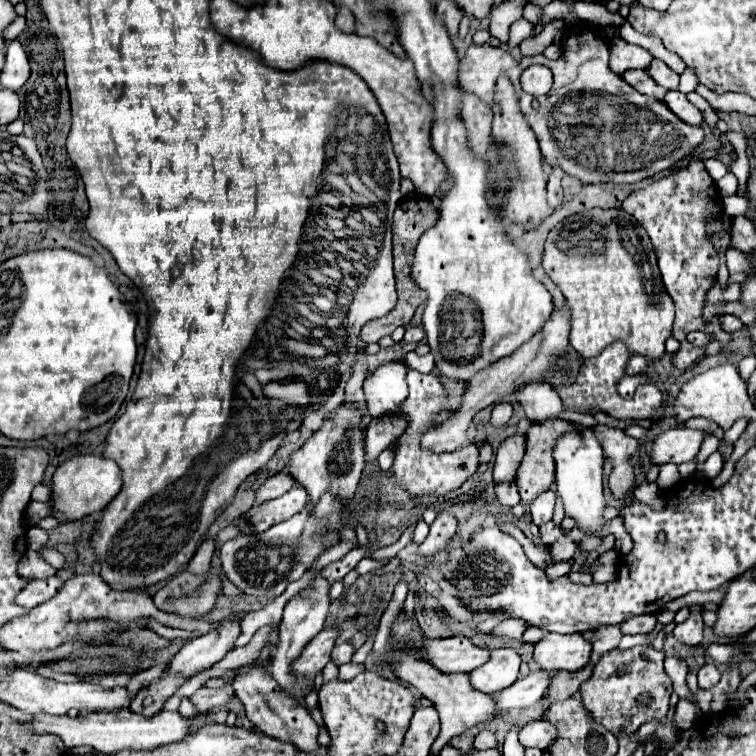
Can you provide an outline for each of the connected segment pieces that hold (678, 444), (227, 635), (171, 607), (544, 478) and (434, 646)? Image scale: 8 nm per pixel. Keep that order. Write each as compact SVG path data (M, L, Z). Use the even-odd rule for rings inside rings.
M676 427L660 433L654 439L650 459L654 465L664 463L686 463L698 455L702 439L706 437L704 431L692 431L686 427Z
M226 621L220 625L220 629L214 629L208 635L188 641L168 661L164 675L174 673L182 677L194 677L196 673L210 669L214 663L224 659L224 655L232 649L238 635L240 635L240 623Z
M210 567L200 575L182 571L154 595L154 605L160 611L176 613L186 619L204 617L214 609L214 603L222 593L222 577L222 569L216 567Z
M568 421L532 423L526 433L526 455L516 473L516 485L522 501L532 503L546 487L554 483L554 459L552 447L560 435L566 433Z
M450 637L450 639L428 639L422 647L424 655L446 673L470 673L486 659L490 659L490 649L476 647L466 637Z

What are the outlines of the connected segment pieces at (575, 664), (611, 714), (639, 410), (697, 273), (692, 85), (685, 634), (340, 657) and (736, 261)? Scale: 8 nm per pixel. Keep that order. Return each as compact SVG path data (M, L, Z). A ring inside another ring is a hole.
M546 633L542 641L534 645L534 661L546 671L578 671L590 663L592 643L586 641L580 633L574 635L560 635L560 633Z
M650 645L632 647L622 653L618 653L618 649L608 651L594 665L590 679L586 679L580 687L584 709L616 737L638 731L646 719L660 719L666 715L670 695L672 681L664 671L664 653Z
M624 343L608 345L598 357L584 361L584 367L574 385L556 387L560 399L564 401L566 407L572 407L572 409L582 409L582 407L592 409L594 407L616 419L650 419L664 401L664 395L656 389L656 385L638 385L632 399L622 399L616 391L616 383L624 377L624 367L626 367L628 359L630 359L630 353Z
M690 161L686 167L672 171L668 177L662 177L652 185L648 185L646 189L628 195L622 203L622 209L630 213L650 235L658 257L662 281L666 285L666 291L674 299L676 321L672 335L680 341L680 351L674 355L674 365L682 371L692 367L692 363L696 363L700 357L718 353L730 341L730 333L726 333L720 327L718 319L710 323L702 321L704 295L714 285L718 273L718 255L710 245L710 241L706 239L704 229L706 229L706 217L722 215L720 203L722 201L716 191L716 185L712 177L706 173L702 161ZM690 331L712 333L714 341L708 343L706 347L696 347L686 339Z
M686 69L686 71L680 75L678 90L682 91L682 93L686 95L686 93L694 91L694 89L696 89L696 85L698 85L698 81L696 81L696 75L694 75L690 69Z
M696 605L692 609L692 615L674 627L674 637L682 643L682 645L688 645L688 647L696 647L698 643L702 643L702 629L704 629L704 623L702 623L702 609Z
M344 641L344 643L338 643L338 645L334 647L334 651L332 651L332 661L334 661L336 665L344 665L344 663L350 663L352 655L354 655L354 649L352 649L350 641Z
M728 249L726 261L728 261L728 269L730 269L728 285L744 283L744 279L748 279L748 255L742 251L736 251L736 249Z

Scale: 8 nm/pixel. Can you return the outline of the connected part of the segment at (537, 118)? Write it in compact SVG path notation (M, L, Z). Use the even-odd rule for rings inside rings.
M578 25L564 39L562 47L564 53L558 61L538 61L554 75L554 87L544 97L522 91L520 69L508 71L520 97L522 113L552 167L562 167L582 183L638 183L672 169L688 151L702 143L704 133L700 127L682 123L662 101L634 91L634 87L610 71L608 43L596 31ZM576 93L586 95L586 99L564 99ZM608 117L618 117L612 129L606 129ZM628 117L640 119L628 121Z

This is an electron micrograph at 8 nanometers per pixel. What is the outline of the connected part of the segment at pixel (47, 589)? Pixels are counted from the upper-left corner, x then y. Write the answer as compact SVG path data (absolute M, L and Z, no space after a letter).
M54 575L54 577L48 577L48 579L36 579L36 581L30 581L18 595L16 595L16 603L20 603L20 607L26 607L26 609L32 609L48 599L52 599L60 589L62 589L64 581Z

